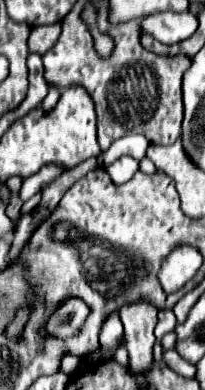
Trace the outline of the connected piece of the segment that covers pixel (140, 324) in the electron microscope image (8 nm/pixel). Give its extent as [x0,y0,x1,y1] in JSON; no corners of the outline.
[120,301,158,373]

